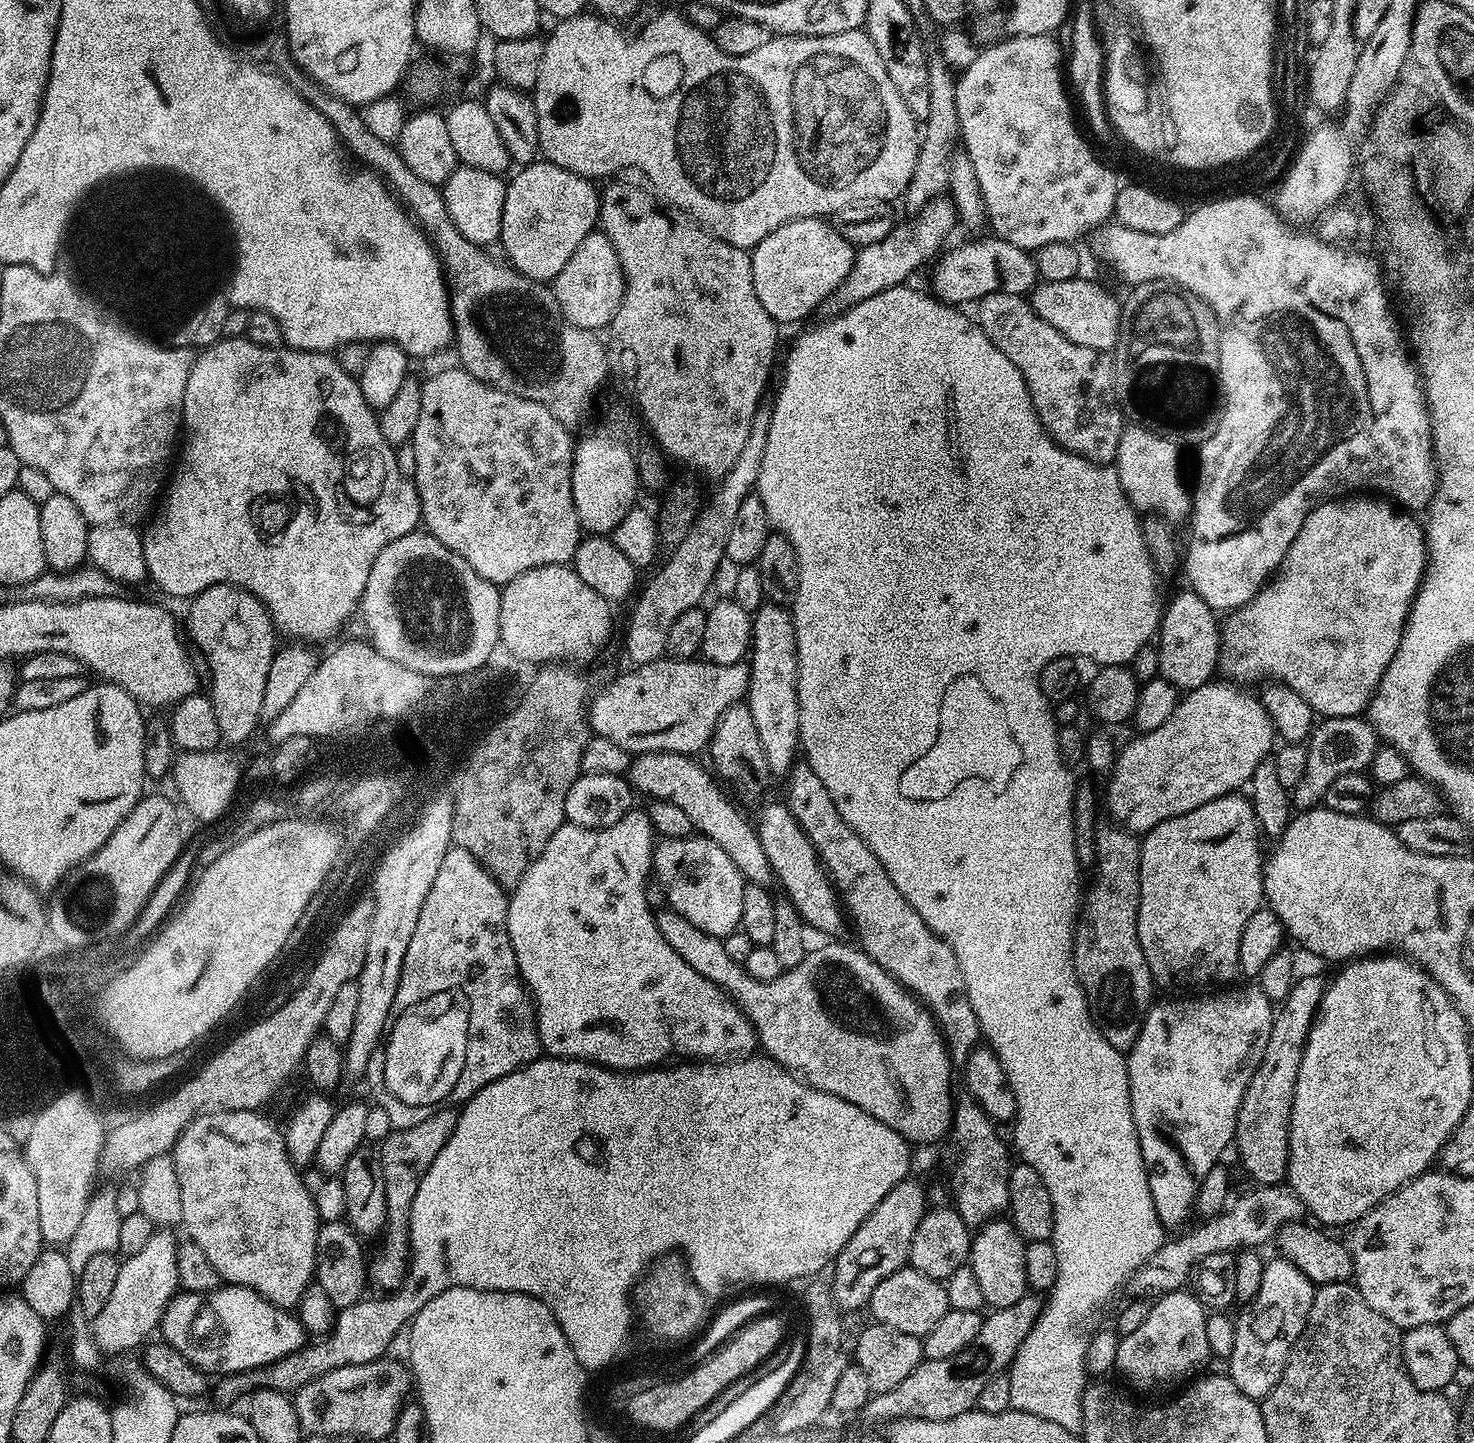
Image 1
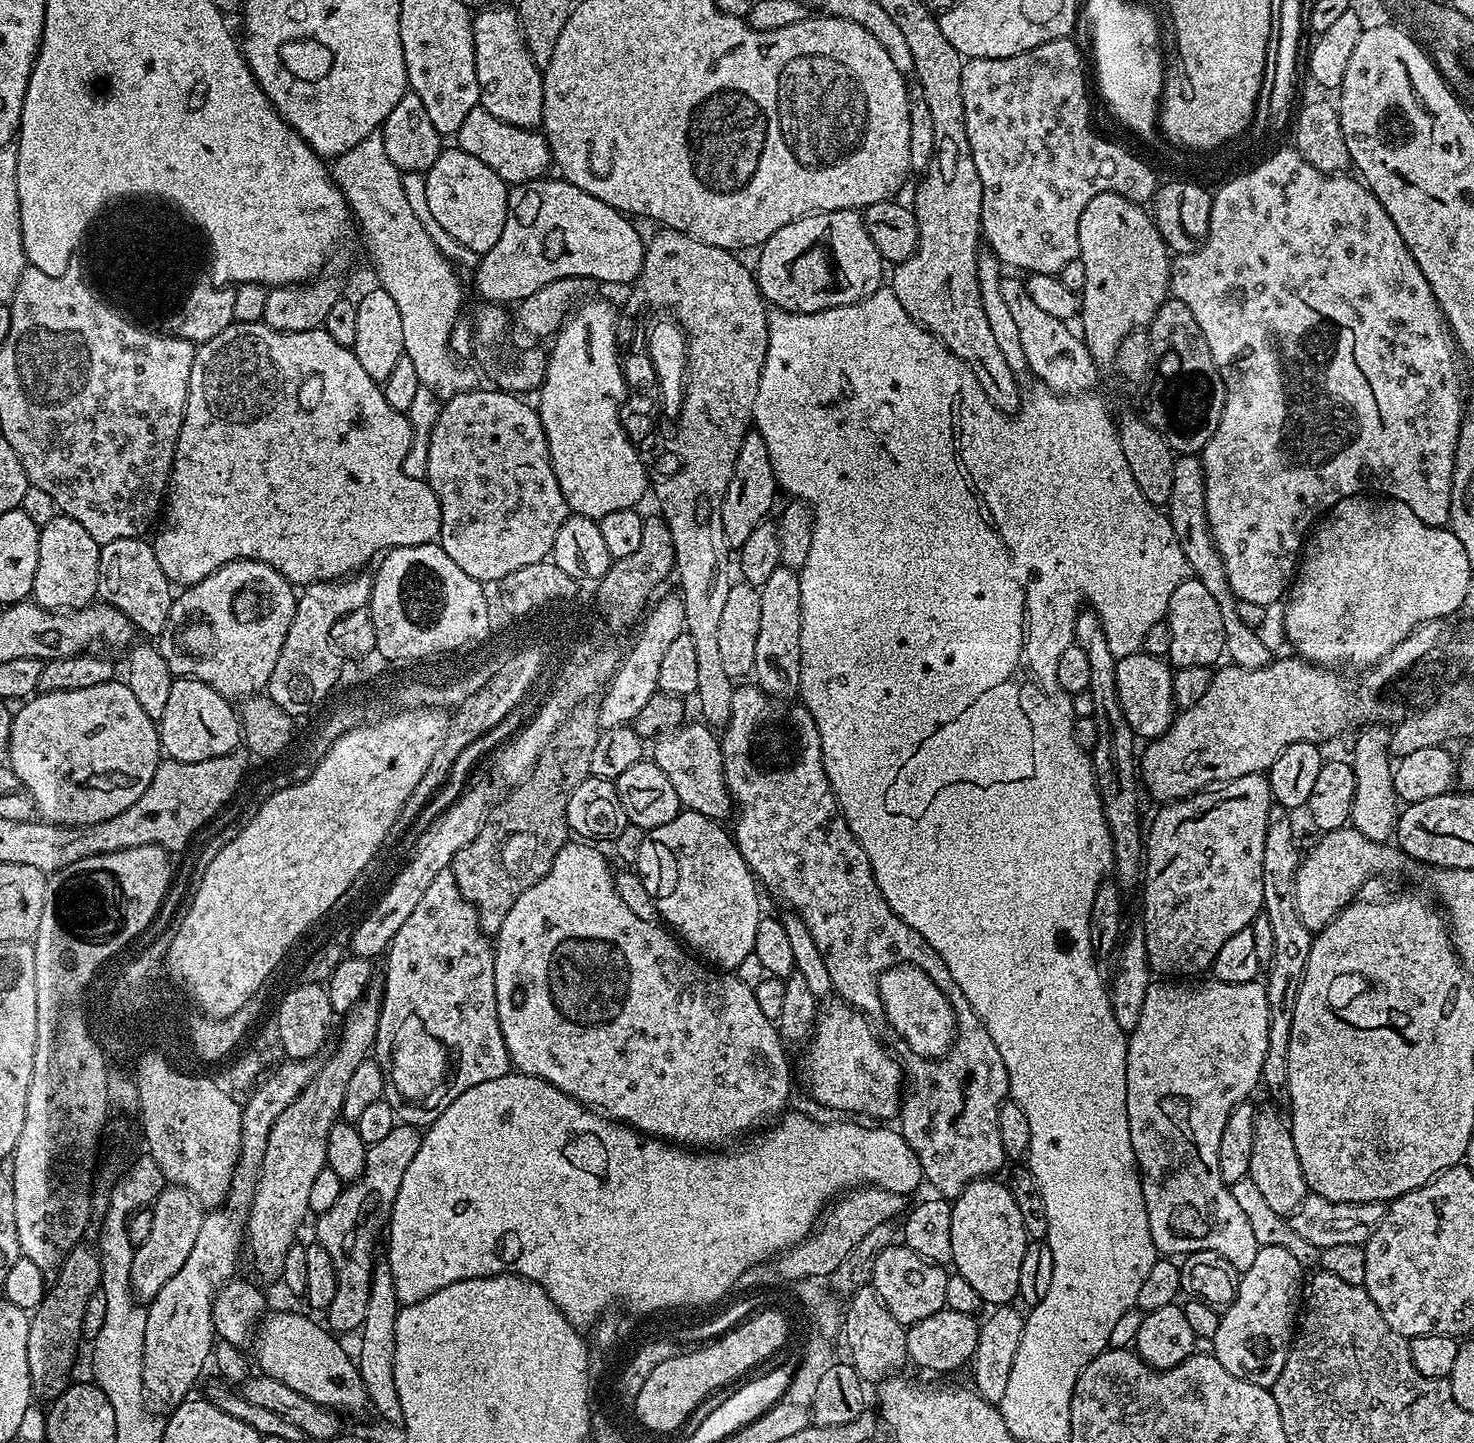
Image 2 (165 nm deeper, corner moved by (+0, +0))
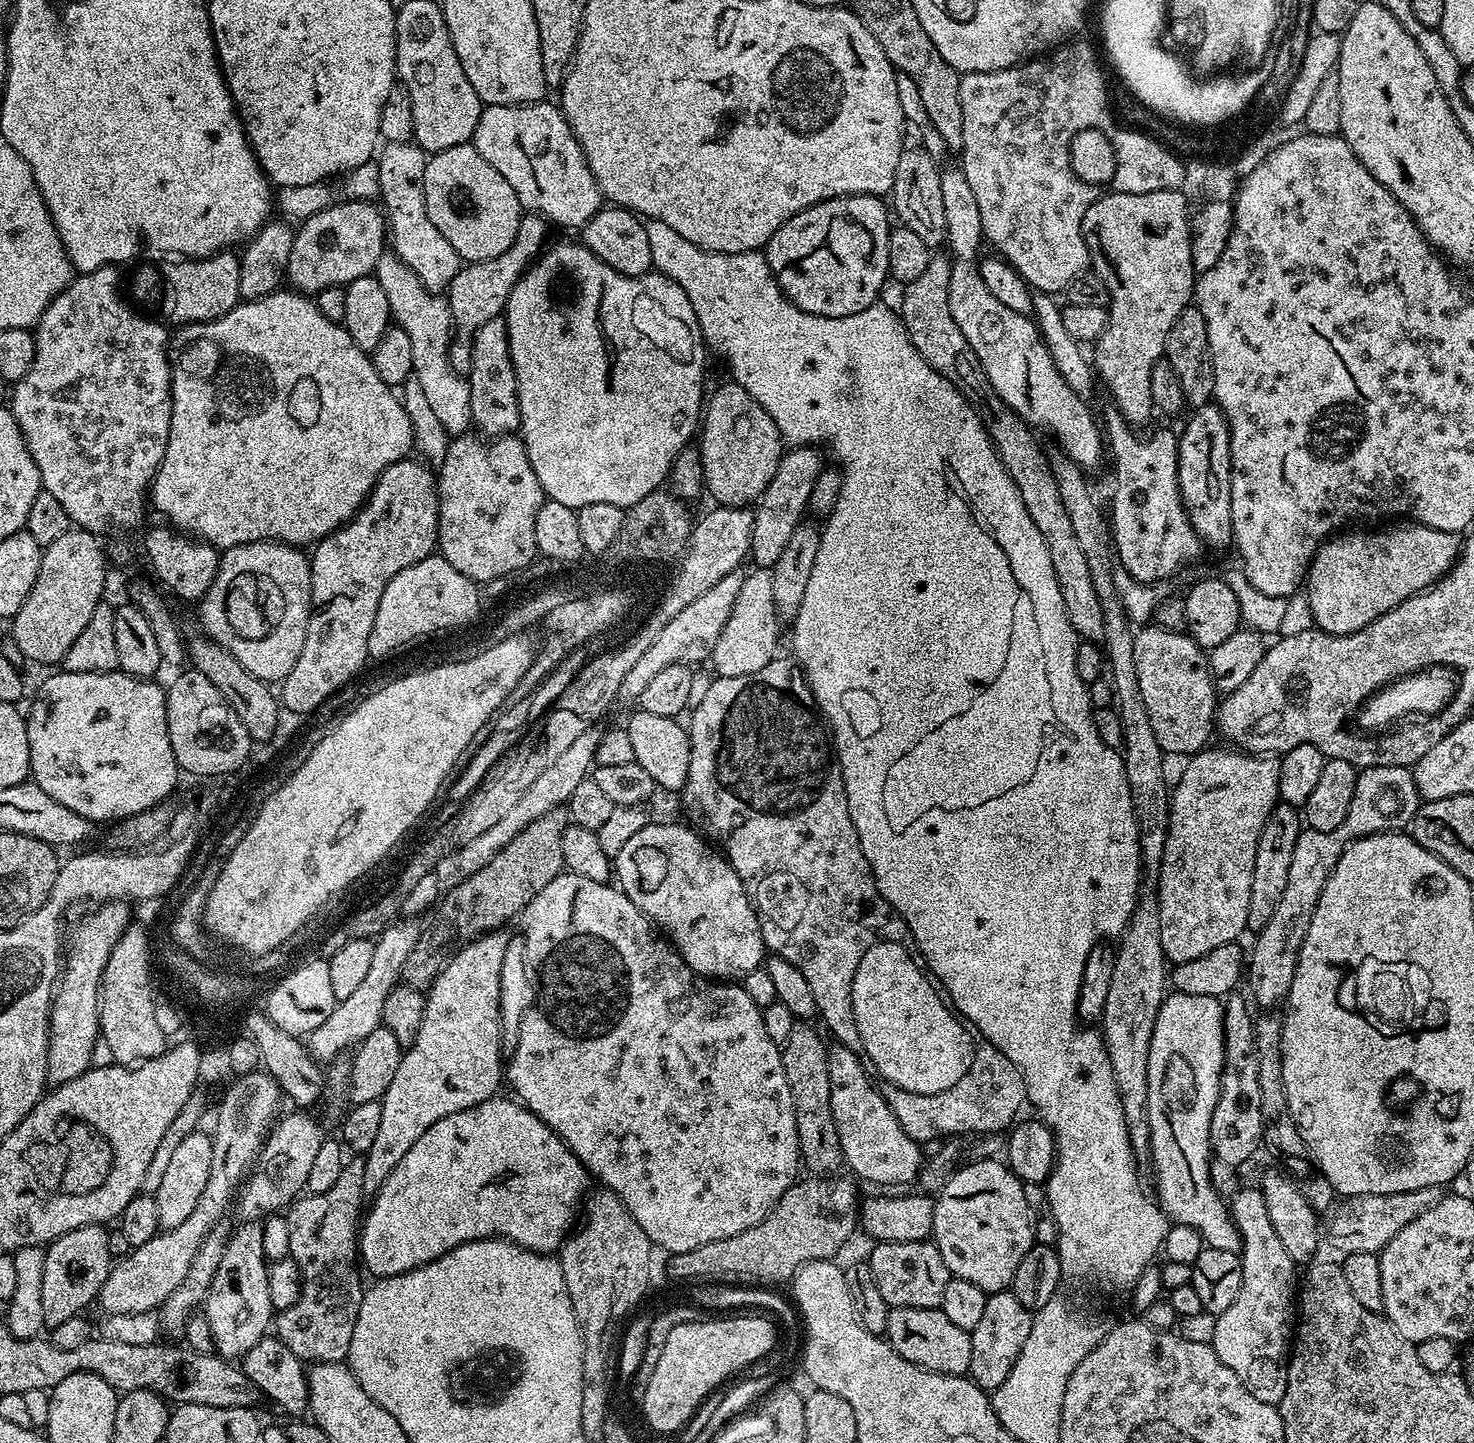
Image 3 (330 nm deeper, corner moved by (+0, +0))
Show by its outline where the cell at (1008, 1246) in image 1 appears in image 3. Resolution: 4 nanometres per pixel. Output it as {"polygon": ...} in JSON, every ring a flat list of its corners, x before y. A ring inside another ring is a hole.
{"polygon":[[995,1158,974,1162,958,1170,939,1191,935,1202,931,1239,942,1254,942,1262,946,1262,949,1273,958,1278,966,1278,966,1282,974,1282,974,1286,989,1294,1011,1289,1018,1262,1026,1258,1034,1243,1034,1216,1026,1202,1024,1184,1007,1163]]}

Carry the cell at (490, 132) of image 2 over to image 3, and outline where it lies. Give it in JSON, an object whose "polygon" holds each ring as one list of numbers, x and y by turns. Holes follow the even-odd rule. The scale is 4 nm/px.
{"polygon":[[548,103,481,107,470,143,506,182,510,182,525,213,540,212,536,214,553,225,579,229,600,211,600,187,563,112,555,103]]}

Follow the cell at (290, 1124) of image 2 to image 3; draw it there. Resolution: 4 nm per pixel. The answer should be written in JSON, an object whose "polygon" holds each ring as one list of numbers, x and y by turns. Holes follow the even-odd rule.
{"polygon":[[244,1222,241,1228,231,1233,228,1245,222,1254,222,1262,218,1262,218,1270,214,1270,214,1278,208,1287,208,1294,204,1297,202,1315,210,1322,213,1349,225,1360,239,1361,259,1340,269,1331,274,1320,274,1309,270,1302,270,1286,268,1285,269,1260,264,1257,262,1246,263,1223]]}

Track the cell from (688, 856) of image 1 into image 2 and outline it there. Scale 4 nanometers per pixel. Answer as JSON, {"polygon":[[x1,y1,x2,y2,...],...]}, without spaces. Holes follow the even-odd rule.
{"polygon":[[681,810,666,826,645,831,634,871,646,886,646,894,654,898,657,917,697,957,717,969,735,970,753,952,754,934,762,919,761,893,735,839,724,827,721,821]]}

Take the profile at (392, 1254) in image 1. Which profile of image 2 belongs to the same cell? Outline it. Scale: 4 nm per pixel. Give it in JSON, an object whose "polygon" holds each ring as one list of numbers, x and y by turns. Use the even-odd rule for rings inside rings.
{"polygon":[[397,1123,387,1138,368,1145,366,1166,358,1179,351,1181,338,1194,338,1202,330,1210,319,1213,316,1220,315,1243,321,1244,334,1262,336,1289,334,1302,326,1309,326,1324,333,1333,355,1333,366,1318,366,1302,370,1302,372,1269,378,1263,376,1239,381,1239,387,1222,392,1216,394,1198,398,1198,398,1186,402,1186,402,1174,406,1174,418,1146,422,1132,411,1124]]}

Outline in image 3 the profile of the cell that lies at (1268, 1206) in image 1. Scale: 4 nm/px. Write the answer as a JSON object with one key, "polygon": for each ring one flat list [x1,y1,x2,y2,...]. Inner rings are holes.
{"polygon":[[1423,1188,1410,1190,1398,1194,1374,1194,1373,1196,1346,1196,1331,1209,1326,1220,1326,1240,1340,1251,1340,1254,1349,1252,1375,1252,1402,1230,1418,1214,1425,1212,1431,1204,1436,1203,1442,1195,1440,1188],[1341,1203,1341,1204,1340,1204],[1340,1204,1340,1205,1339,1205],[1332,1216,1332,1217,1331,1217]]}

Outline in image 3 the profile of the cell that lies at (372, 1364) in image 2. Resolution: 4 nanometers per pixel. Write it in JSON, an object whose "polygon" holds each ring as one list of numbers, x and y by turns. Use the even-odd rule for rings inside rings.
{"polygon":[[507,931,486,932,477,940,463,945,452,953,448,963,436,974,432,987,427,989,424,1001,424,1013,412,1043,403,1049,398,1070,390,1086,386,1086,386,1094,380,1100,382,1118,378,1122,378,1130,374,1134,374,1142,370,1150,363,1153,364,1162,364,1195,371,1198,390,1178,390,1170,402,1162,406,1150,434,1126,446,1114,458,1114,458,1110,466,1110,475,1104,492,1099,501,1091,502,1056,500,1060,500,1020,502,1021,502,997,500,995,500,975,502,962,506,958,506,946,510,936]]}

